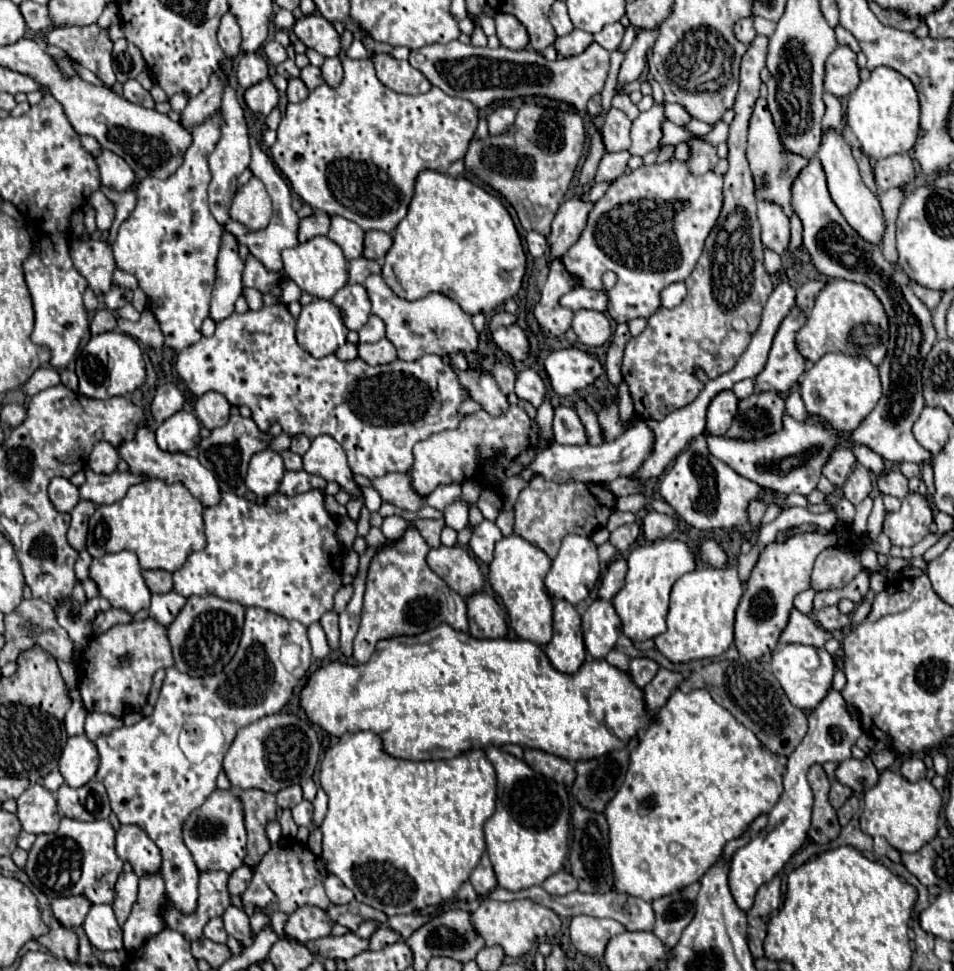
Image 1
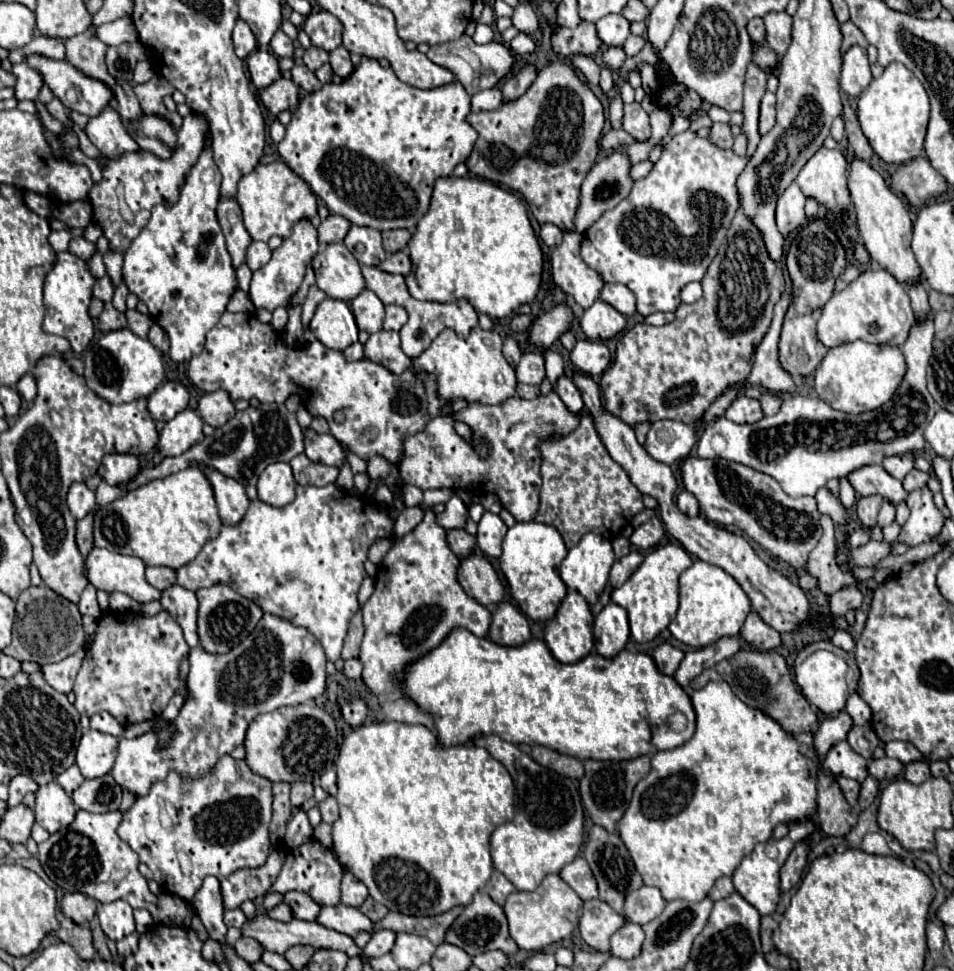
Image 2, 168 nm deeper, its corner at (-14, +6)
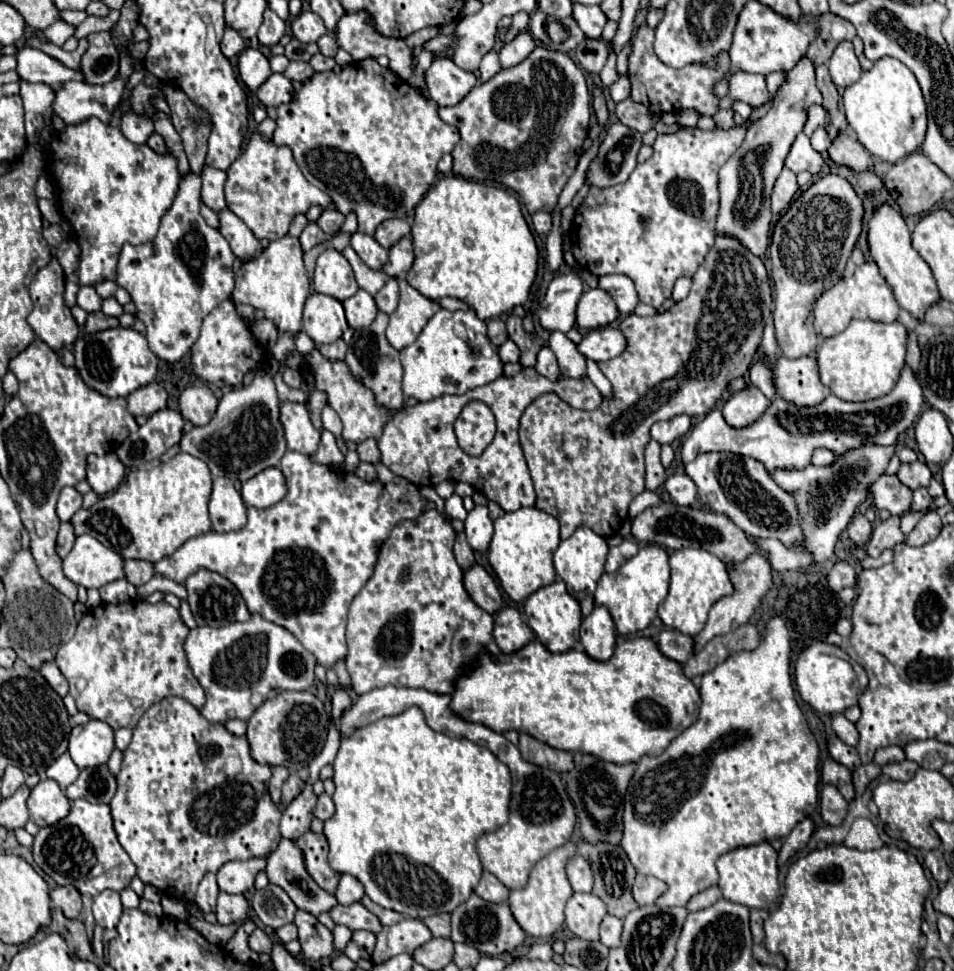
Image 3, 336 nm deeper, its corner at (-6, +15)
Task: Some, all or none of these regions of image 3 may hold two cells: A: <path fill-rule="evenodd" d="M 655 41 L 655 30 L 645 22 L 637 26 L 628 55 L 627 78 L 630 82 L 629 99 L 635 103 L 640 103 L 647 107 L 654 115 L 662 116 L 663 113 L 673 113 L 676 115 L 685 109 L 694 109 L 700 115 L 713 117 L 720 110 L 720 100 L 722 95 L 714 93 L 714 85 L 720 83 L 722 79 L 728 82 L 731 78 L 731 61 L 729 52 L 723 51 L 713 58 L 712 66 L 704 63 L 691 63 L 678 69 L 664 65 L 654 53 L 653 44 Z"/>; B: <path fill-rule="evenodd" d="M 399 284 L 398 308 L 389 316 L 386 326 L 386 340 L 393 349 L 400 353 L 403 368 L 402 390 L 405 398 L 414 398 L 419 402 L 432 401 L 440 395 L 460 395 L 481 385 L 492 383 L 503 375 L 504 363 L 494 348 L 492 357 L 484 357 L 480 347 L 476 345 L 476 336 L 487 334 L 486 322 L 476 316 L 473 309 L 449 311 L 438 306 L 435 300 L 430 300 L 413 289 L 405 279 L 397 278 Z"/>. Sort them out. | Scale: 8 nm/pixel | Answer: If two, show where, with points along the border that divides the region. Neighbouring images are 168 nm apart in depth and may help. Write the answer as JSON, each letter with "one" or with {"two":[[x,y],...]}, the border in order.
{"A":"one","B":{"two":[[440,307],[427,320],[416,338],[399,351]]}}

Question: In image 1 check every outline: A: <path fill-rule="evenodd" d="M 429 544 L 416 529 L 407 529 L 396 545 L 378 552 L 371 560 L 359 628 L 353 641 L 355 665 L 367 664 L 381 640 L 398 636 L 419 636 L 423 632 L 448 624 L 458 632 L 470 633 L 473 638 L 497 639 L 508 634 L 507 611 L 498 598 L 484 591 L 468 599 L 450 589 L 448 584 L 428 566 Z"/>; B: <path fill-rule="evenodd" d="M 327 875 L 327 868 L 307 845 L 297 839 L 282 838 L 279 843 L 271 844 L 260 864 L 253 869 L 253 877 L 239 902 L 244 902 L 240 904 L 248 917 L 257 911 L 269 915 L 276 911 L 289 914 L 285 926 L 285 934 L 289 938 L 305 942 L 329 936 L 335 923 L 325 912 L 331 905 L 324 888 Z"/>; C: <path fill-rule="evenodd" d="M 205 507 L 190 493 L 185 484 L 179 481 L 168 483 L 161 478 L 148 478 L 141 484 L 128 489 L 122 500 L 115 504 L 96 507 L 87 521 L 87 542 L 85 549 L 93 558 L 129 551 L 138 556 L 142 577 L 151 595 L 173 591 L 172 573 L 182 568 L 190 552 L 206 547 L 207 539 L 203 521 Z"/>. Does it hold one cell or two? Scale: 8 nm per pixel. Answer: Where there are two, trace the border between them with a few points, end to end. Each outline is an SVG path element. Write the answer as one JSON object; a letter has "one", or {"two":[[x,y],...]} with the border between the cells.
{"A":{"two":[[465,599],[467,616],[469,632]]},"B":{"two":[[324,911],[317,906],[305,905],[289,914]]},"C":{"two":[[142,569],[162,569],[171,573]]}}

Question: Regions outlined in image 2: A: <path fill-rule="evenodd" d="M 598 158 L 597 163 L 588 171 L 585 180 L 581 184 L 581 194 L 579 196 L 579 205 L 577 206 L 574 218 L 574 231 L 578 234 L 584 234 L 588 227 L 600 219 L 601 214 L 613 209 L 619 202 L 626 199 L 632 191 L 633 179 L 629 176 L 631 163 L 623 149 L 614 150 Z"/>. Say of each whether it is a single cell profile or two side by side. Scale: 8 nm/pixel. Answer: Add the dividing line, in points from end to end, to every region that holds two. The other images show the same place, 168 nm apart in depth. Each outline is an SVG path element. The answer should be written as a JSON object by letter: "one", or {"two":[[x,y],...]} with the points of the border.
{"A":"one"}

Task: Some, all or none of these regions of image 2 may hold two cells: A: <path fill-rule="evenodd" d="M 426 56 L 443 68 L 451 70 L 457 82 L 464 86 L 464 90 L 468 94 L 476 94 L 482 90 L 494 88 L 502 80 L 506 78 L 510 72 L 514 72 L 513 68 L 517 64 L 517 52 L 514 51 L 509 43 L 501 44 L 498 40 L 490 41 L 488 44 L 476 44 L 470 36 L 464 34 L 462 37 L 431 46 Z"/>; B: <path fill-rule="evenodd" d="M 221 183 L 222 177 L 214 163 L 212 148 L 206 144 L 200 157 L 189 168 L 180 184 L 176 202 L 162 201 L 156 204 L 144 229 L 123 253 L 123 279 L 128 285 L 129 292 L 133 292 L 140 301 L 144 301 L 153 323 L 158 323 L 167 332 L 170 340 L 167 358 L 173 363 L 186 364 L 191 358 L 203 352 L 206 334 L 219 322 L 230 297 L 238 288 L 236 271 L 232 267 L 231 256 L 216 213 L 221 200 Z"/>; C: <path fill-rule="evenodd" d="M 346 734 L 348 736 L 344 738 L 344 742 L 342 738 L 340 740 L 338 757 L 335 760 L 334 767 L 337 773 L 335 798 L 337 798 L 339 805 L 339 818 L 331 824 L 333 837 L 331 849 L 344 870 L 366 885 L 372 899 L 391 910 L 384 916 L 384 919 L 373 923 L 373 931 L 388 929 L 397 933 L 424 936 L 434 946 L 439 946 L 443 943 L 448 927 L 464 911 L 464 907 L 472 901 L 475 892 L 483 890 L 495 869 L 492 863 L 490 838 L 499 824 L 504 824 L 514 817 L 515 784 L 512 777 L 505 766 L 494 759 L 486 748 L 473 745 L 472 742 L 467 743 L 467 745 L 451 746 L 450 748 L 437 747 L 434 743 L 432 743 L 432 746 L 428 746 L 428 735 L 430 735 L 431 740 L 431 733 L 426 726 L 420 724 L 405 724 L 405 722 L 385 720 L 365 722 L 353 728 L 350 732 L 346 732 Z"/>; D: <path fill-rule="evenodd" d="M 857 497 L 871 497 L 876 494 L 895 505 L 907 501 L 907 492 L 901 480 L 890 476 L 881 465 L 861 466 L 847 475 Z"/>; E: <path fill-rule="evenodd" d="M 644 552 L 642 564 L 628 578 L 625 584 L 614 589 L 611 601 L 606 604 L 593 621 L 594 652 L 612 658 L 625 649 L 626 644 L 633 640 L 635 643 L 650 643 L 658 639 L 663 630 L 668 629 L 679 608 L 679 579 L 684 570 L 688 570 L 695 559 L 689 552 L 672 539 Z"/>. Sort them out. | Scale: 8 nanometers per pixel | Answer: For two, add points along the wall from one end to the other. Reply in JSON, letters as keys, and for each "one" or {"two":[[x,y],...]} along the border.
{"A":"one","B":"one","C":{"two":[[463,907],[460,904],[454,905],[435,915],[391,912]]},"D":"one","E":{"two":[[611,601],[619,605],[627,613],[631,639]]}}

